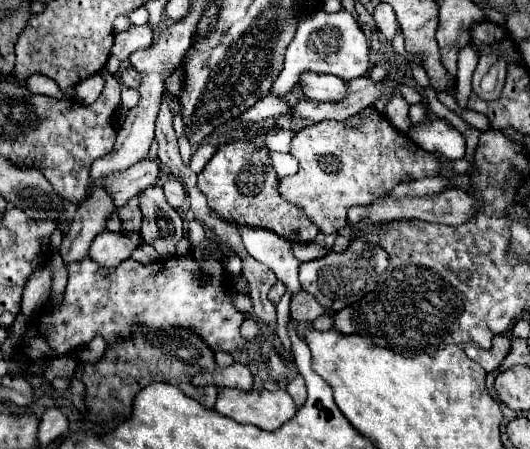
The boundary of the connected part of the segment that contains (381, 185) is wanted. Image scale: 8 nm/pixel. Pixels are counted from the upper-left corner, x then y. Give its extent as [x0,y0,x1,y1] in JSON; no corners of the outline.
[279,108,439,234]

